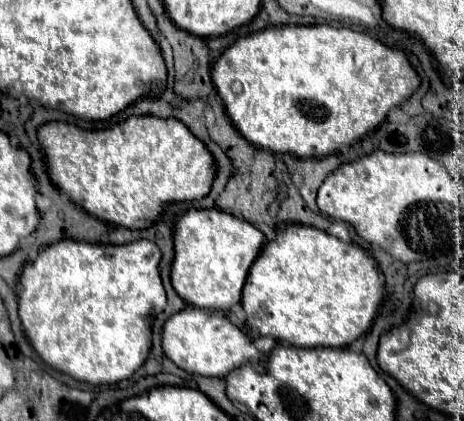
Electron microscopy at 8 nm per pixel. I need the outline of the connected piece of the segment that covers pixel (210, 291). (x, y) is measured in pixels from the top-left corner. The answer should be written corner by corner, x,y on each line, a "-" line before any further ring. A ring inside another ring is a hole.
189,209
175,221
175,257
171,263
173,289
189,305
227,311
241,301
247,273
263,243
265,235
257,227
231,213
219,209

